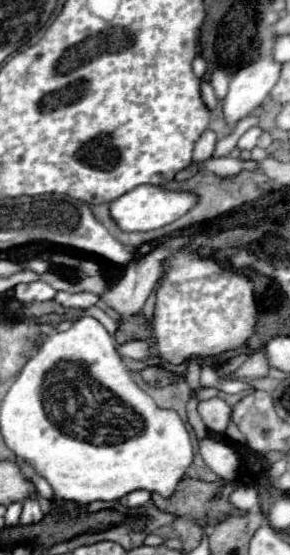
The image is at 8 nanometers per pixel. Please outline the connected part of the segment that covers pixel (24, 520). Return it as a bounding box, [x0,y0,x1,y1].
[20,499,44,525]

